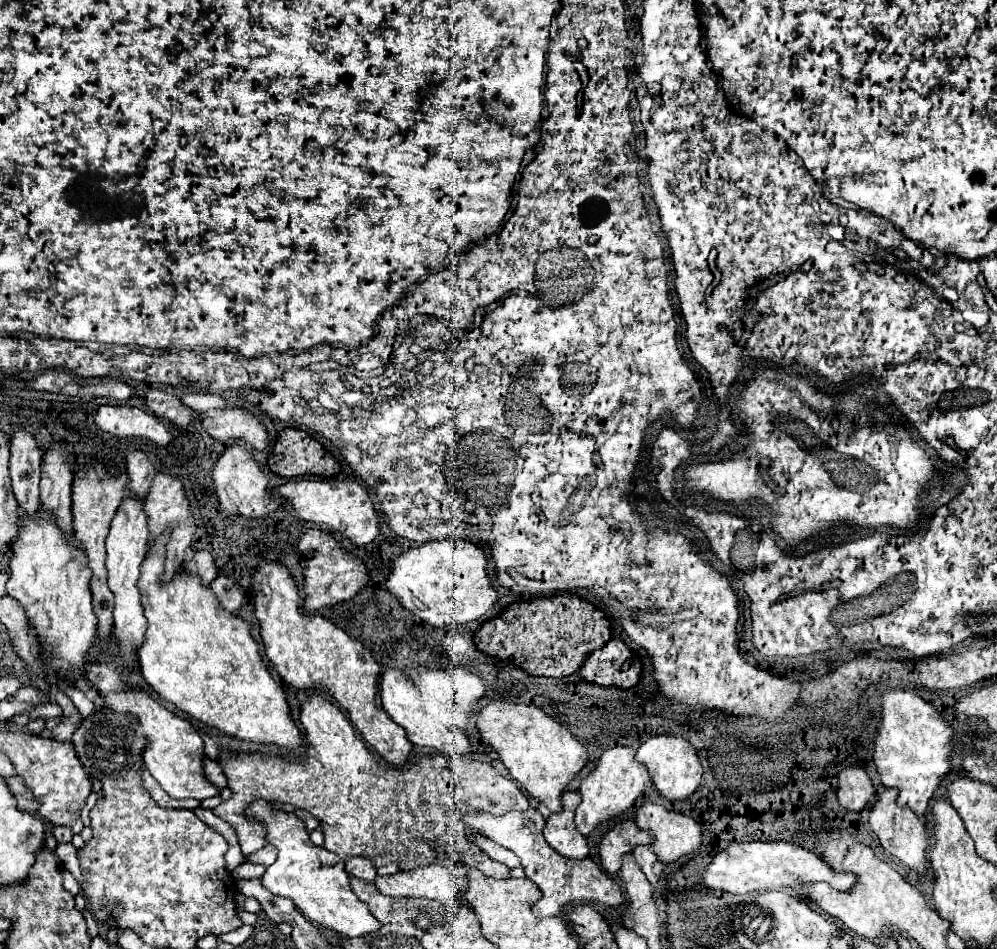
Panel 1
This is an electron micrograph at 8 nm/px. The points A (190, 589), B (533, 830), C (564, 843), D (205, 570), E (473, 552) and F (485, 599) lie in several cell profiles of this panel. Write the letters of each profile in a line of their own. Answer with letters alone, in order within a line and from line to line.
A
B
C
D
E F

